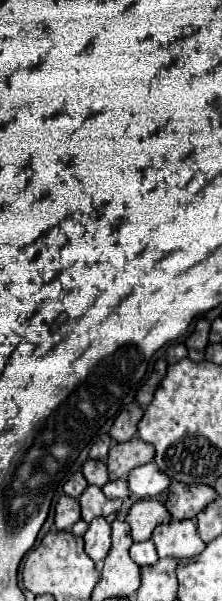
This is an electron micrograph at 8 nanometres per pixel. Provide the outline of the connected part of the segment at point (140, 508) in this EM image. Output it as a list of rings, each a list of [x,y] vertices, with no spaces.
[[[151,498],[135,502],[127,514],[127,524],[131,526],[133,542],[149,540],[153,528],[165,522],[171,522],[171,514],[159,500],[151,500]]]

